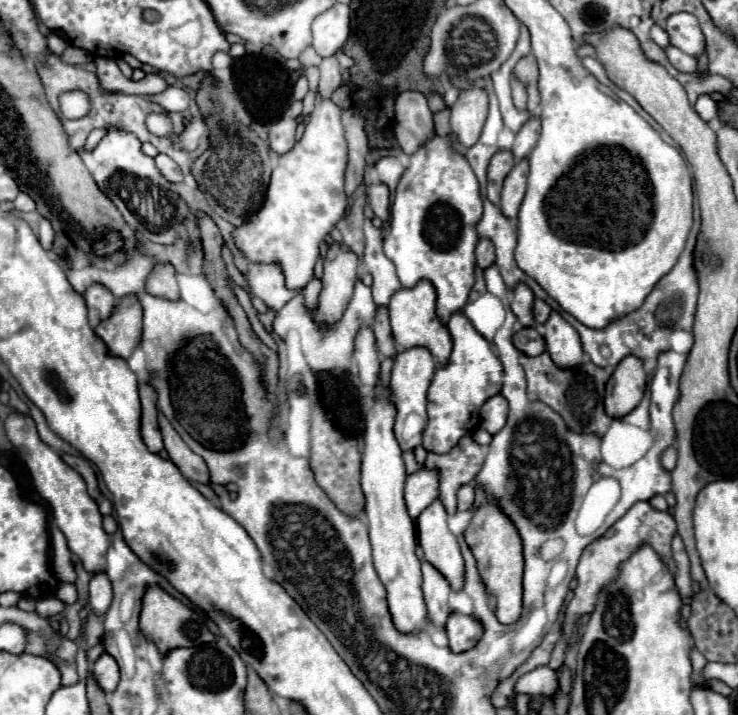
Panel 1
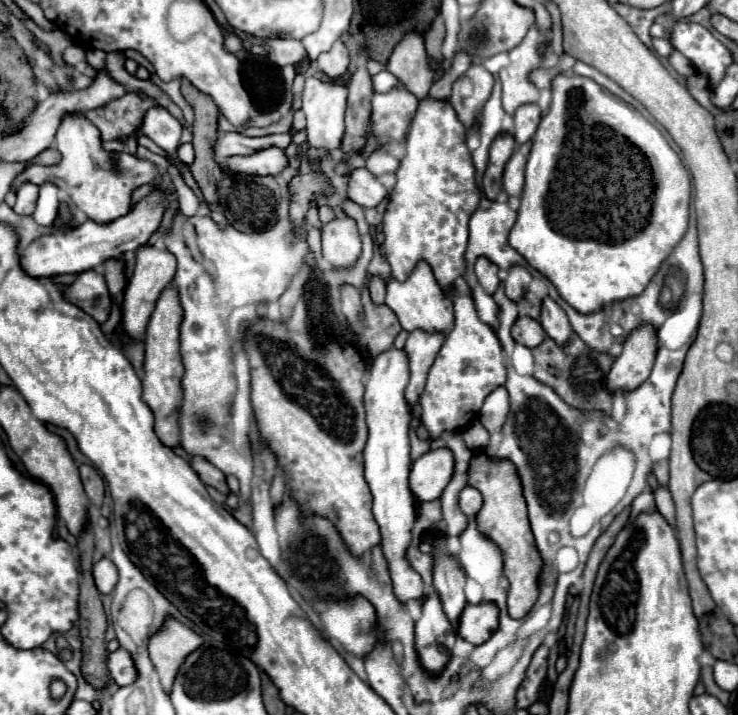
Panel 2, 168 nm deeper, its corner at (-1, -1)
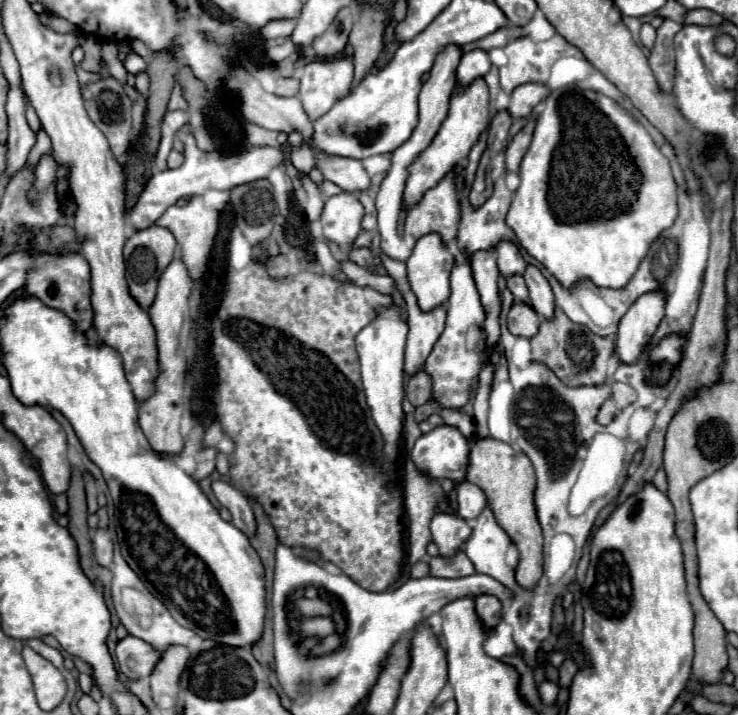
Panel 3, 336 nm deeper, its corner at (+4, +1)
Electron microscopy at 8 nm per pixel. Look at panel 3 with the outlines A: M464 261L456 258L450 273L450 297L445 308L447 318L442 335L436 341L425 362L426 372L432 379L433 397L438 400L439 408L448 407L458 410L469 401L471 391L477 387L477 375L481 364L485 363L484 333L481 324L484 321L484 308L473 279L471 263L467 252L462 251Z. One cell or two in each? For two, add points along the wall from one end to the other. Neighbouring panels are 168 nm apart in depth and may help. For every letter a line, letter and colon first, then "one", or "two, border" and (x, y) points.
A: one

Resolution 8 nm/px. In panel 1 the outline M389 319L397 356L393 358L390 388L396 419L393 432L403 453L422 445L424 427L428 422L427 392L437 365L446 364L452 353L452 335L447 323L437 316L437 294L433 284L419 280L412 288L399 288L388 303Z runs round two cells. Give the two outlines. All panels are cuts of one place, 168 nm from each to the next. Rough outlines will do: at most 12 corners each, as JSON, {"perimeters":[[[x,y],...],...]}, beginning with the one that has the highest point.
{"perimeters":[[[422,279],[387,307],[397,351],[424,346],[437,365],[452,335],[437,316],[437,294]],[[424,346],[397,351],[389,384],[401,451],[422,445],[437,361]]]}

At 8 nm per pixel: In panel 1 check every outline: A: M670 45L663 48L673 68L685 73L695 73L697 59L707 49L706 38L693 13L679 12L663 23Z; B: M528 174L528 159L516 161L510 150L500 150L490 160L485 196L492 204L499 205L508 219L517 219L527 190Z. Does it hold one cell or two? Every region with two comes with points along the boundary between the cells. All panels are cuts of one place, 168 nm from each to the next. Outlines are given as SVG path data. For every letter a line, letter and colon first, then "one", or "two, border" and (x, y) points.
A: two, border (670, 45), (692, 55), (696, 59)
B: two, border (516, 161), (503, 180), (499, 205)

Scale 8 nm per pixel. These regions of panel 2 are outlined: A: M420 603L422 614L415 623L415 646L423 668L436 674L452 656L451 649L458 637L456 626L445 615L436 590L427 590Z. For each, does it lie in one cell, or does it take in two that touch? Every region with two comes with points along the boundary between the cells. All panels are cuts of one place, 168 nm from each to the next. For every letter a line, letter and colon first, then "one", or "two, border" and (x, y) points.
A: one

